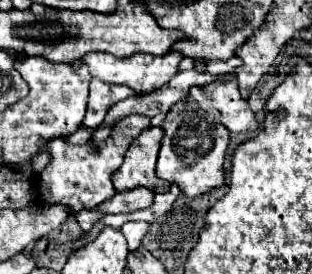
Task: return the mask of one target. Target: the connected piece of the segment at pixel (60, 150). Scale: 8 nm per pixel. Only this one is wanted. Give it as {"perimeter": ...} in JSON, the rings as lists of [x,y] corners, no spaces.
{"perimeter":[[[123,118],[111,128],[109,138],[99,146],[97,152],[87,152],[87,146],[67,146],[63,138],[49,142],[47,148],[53,162],[37,178],[39,202],[43,200],[49,204],[65,204],[69,206],[69,212],[75,214],[83,208],[95,208],[97,204],[109,200],[115,194],[115,186],[111,182],[113,172],[121,166],[129,142],[133,142],[133,138],[139,136],[139,132],[147,126],[149,122],[145,122],[145,118]]]}

